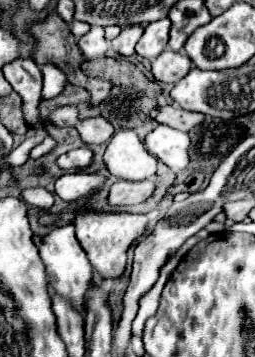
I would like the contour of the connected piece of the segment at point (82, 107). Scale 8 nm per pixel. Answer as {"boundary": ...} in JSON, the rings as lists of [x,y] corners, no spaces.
{"boundary":[[[103,58],[103,80],[109,80],[113,84],[109,96],[93,106],[91,104],[91,96],[89,92],[85,92],[83,88],[77,88],[77,86],[71,86],[67,84],[63,94],[59,94],[57,98],[51,98],[51,100],[43,100],[39,104],[39,110],[41,110],[41,118],[49,118],[49,114],[61,106],[75,106],[79,110],[79,118],[87,118],[87,116],[103,116],[107,118],[115,132],[123,130],[123,128],[131,128],[135,130],[139,136],[147,136],[151,130],[157,128],[159,122],[155,122],[149,112],[153,112],[157,108],[157,96],[161,94],[161,86],[157,82],[151,82],[133,62],[125,60],[125,58]]]}

